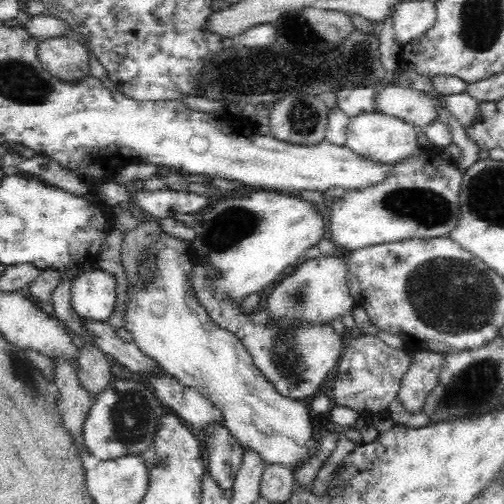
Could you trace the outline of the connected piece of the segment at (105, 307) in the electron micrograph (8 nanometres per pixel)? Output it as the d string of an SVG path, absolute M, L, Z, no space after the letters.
M104 271L80 273L70 285L73 311L83 320L107 322L115 308L115 287L114 277Z

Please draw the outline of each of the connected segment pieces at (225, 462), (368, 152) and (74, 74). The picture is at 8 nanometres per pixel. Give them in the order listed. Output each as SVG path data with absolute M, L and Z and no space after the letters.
M224 425L212 426L204 433L209 454L208 474L220 490L230 490L241 465L242 443Z
M380 111L364 112L351 117L345 145L361 159L371 160L374 164L393 165L416 151L417 133L418 129L413 124L396 116Z
M66 37L44 40L38 44L38 59L42 67L65 81L91 76L89 59L84 45Z

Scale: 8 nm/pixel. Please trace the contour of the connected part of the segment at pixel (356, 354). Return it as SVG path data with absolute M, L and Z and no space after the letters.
M370 335L352 338L348 346L343 347L339 360L338 378L332 391L335 404L370 416L387 410L397 398L402 376L410 365L407 349L392 348L379 337Z

